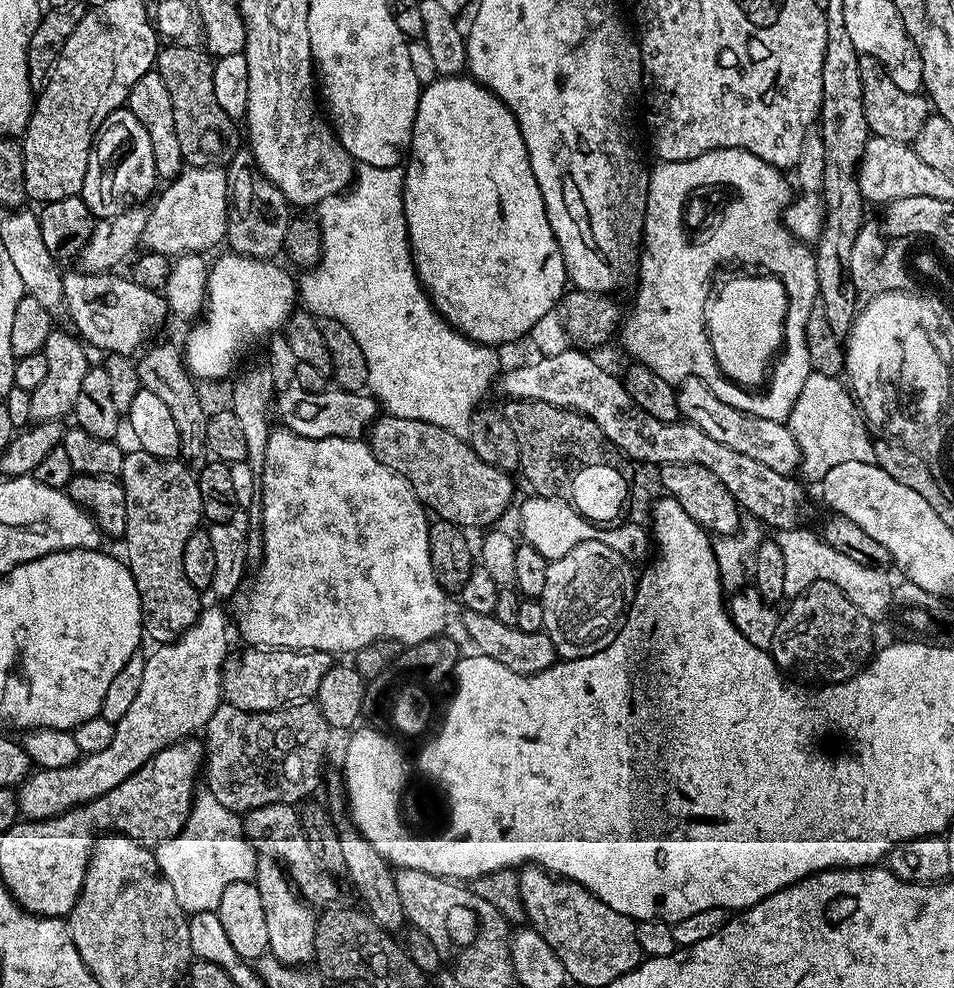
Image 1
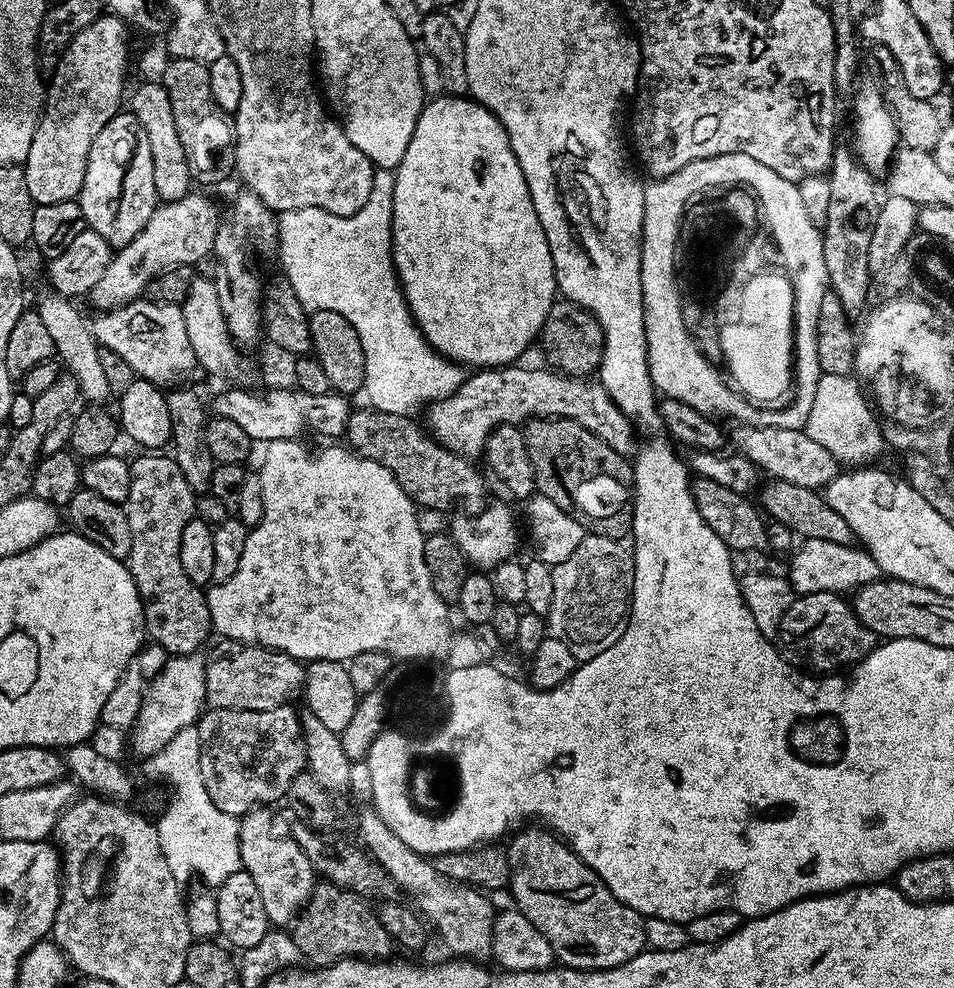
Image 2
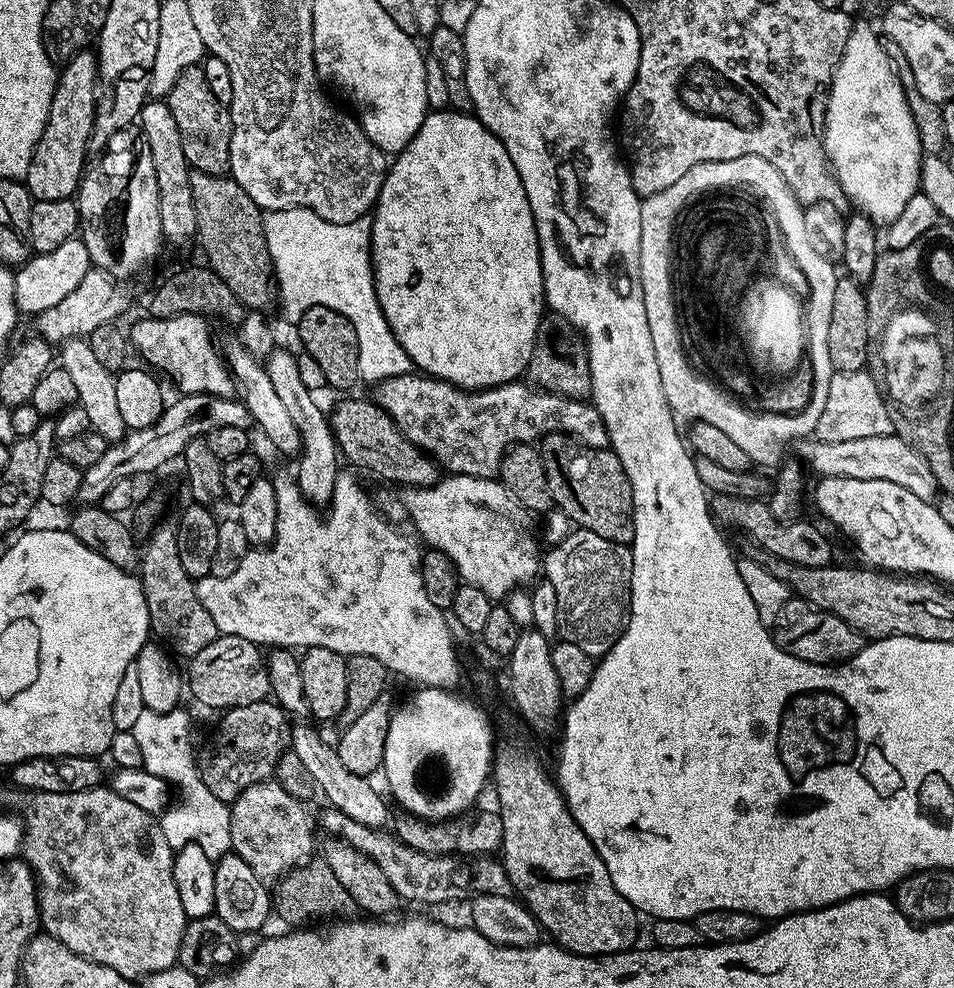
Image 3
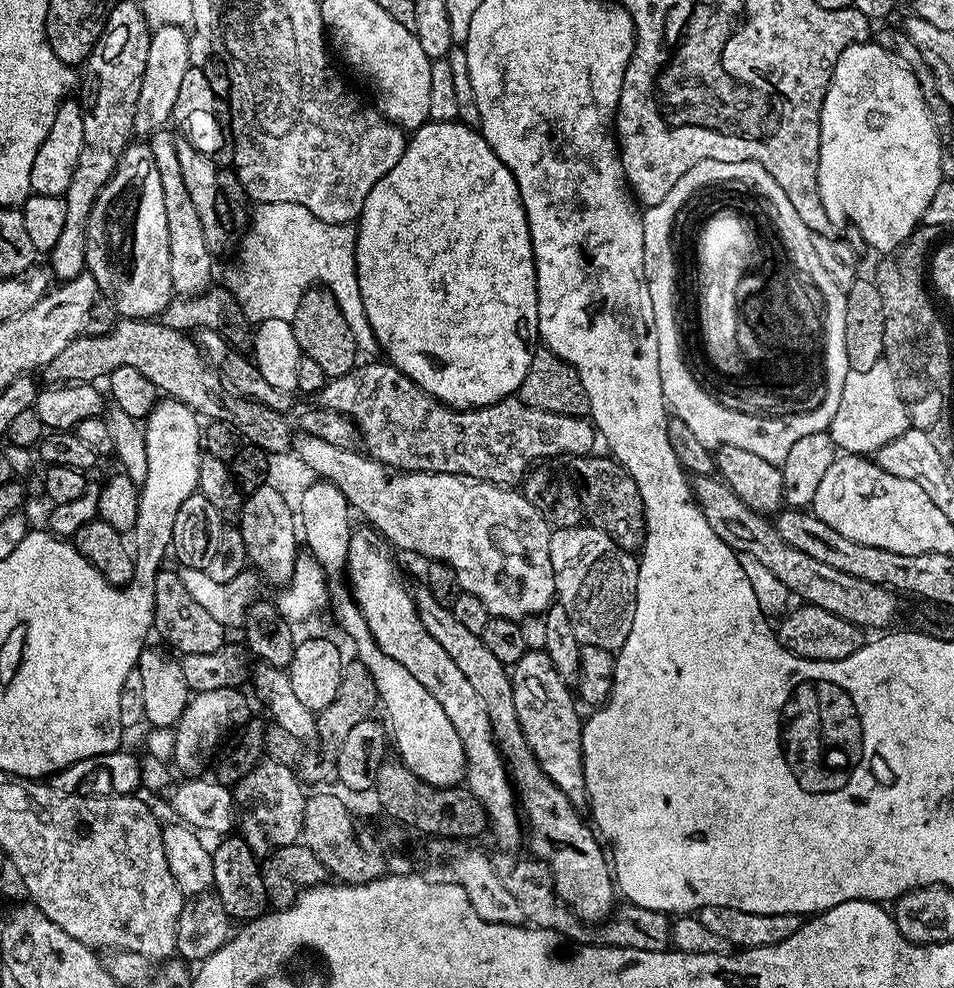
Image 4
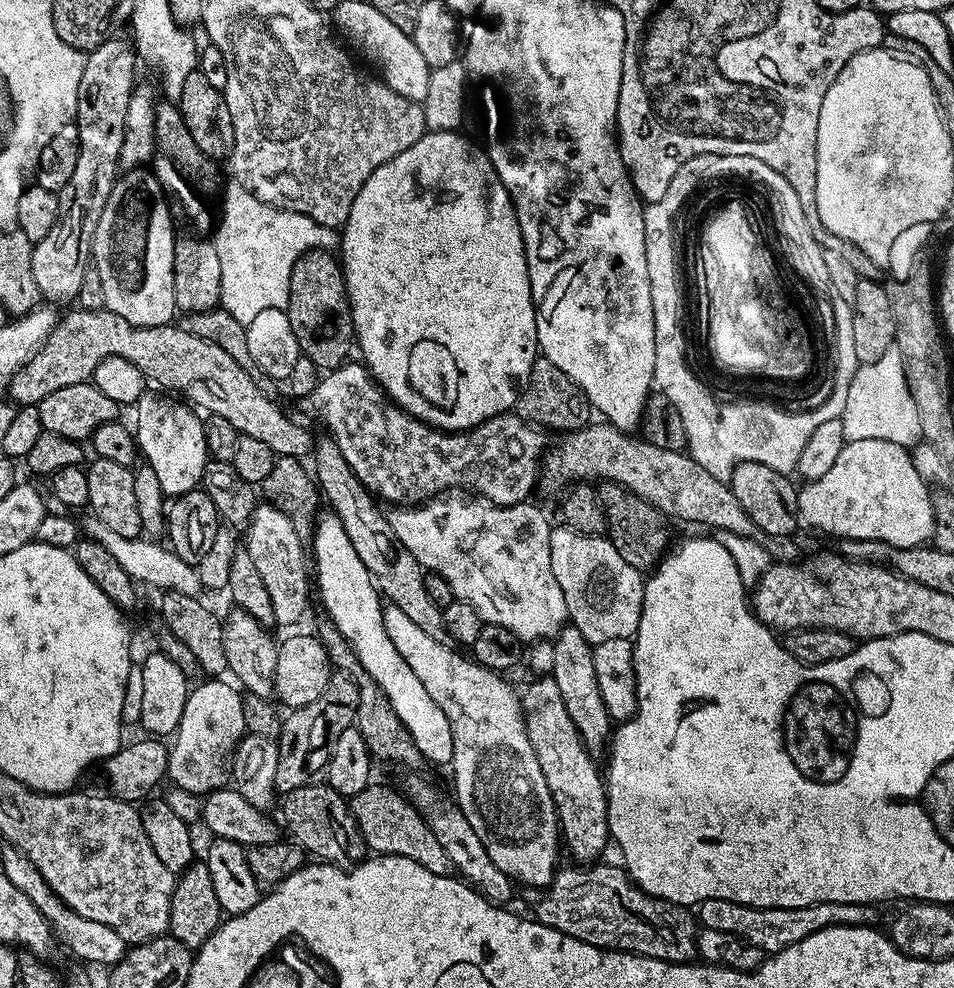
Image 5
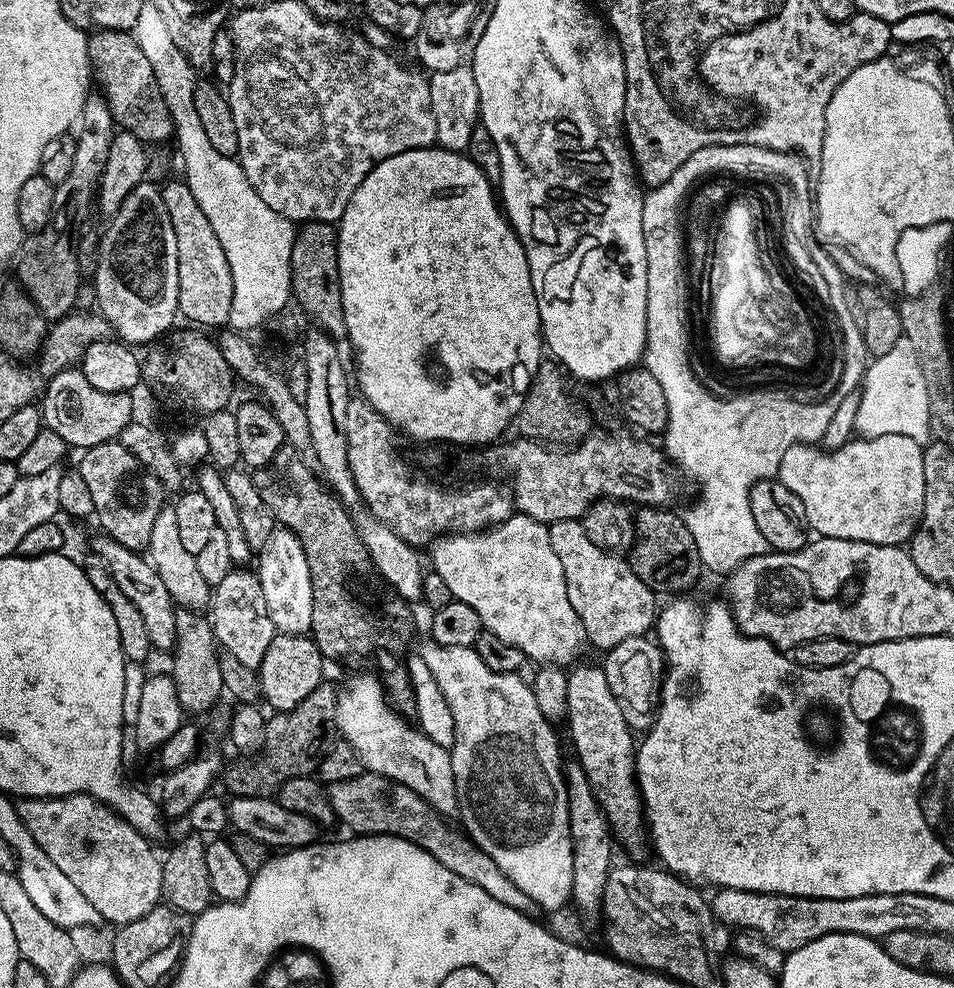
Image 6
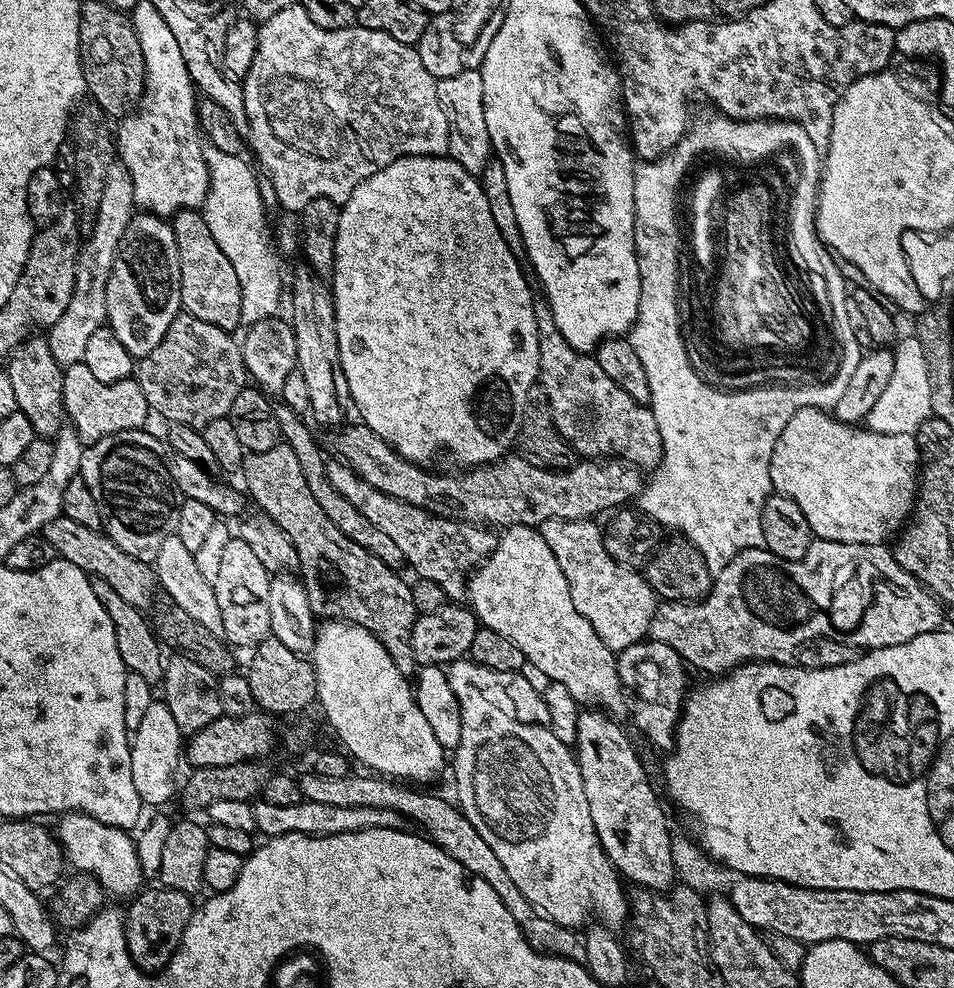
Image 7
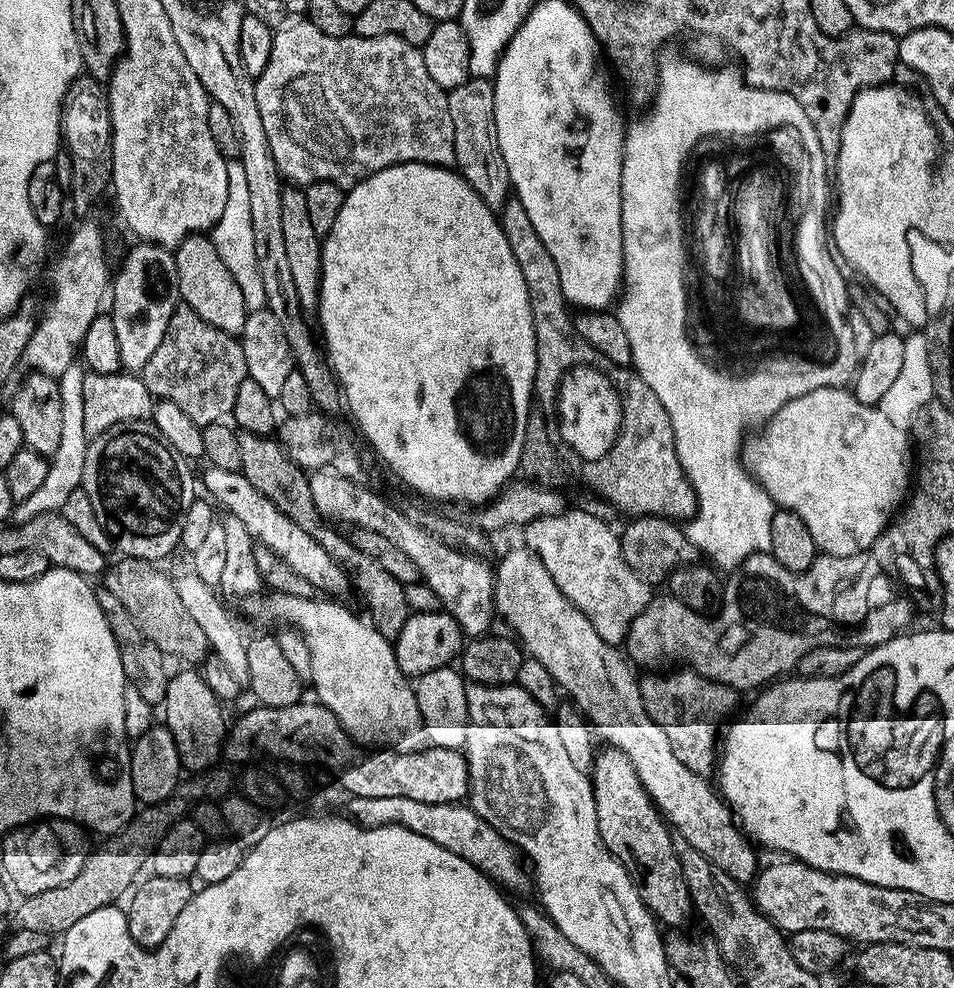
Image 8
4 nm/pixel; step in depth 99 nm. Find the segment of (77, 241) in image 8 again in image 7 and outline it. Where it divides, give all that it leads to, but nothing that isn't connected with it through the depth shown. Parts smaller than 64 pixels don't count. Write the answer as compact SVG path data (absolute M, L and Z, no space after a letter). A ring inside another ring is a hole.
M114 162L107 171L106 187L103 188L102 202L99 203L93 233L80 246L80 256L76 260L74 294L70 298L70 306L66 306L66 314L62 314L62 318L58 318L58 322L54 322L54 326L46 332L50 354L54 354L54 358L62 366L81 363L86 354L87 342L94 335L94 330L105 327L108 319L106 282L114 266L114 254L118 250L118 242L136 211L134 182L130 182L130 170L126 170L124 164Z

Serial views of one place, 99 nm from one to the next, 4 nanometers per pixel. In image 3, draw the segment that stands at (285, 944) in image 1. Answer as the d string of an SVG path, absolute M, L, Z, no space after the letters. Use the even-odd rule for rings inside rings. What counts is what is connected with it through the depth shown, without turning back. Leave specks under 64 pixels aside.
M275 778L263 780L246 790L230 805L230 838L232 839L231 851L258 874L258 878L265 882L275 882L285 876L292 868L305 863L313 855L312 852L312 824L304 813L305 805L294 799Z

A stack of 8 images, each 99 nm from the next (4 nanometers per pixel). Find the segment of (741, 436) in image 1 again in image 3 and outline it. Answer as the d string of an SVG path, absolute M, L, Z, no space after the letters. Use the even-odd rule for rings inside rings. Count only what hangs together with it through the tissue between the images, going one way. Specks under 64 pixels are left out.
M895 433L890 435L871 435L867 438L854 438L845 442L828 443L825 440L817 440L815 438L805 438L797 440L794 444L796 448L796 457L807 469L818 474L817 477L848 477L859 478L867 481L886 481L894 482L897 486L906 486L906 490L910 490L914 494L918 494L918 498L926 501L933 499L932 495L938 492L934 472L930 468L928 460L915 448L914 444L905 442L904 439Z

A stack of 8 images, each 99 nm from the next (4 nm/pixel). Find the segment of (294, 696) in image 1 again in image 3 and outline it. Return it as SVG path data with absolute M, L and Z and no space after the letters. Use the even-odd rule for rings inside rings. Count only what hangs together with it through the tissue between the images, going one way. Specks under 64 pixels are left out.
M217 635L216 640L210 646L206 646L206 650L198 650L198 654L191 657L187 664L187 695L192 695L204 708L227 710L269 699L272 687L265 653L261 645L246 638Z

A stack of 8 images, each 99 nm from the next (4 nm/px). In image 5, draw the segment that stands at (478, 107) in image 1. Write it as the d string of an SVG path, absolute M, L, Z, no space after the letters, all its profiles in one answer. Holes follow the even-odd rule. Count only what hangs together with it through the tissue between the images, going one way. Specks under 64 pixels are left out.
M425 131L424 136L414 142L414 146L402 150L402 154L390 158L390 162L378 166L378 170L374 170L374 174L362 182L358 198L354 198L354 206L350 206L350 218L346 218L338 240L338 259L344 270L348 301L352 307L352 331L358 352L364 355L363 363L377 384L388 393L388 399L393 404L411 414L415 420L426 422L432 428L441 428L444 432L465 432L467 428L478 426L498 414L513 411L516 397L520 395L522 385L531 374L538 355L537 301L532 295L516 208L502 178L498 178L496 167L487 151L478 145L459 131Z

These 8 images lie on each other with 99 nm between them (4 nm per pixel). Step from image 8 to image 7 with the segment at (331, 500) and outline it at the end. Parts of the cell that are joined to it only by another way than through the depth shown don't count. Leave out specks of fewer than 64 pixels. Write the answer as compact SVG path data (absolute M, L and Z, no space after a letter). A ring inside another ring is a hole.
M335 458L329 459L325 468L326 478L330 478L334 490L347 498L354 505L354 510L362 514L362 518L370 518L378 530L384 531L398 545L407 567L412 567L419 579L438 582L438 586L446 590L449 601L460 602L465 599L470 573L483 564L496 548L498 536L491 527L442 518L418 506L398 502L398 498L390 498L382 494L382 490L374 490L374 486L363 480L349 464Z

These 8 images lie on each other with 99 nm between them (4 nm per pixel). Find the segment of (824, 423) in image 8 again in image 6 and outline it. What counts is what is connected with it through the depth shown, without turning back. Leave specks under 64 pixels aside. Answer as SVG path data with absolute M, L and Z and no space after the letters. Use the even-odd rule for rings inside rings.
M882 434L882 438L853 438L840 448L825 450L815 443L795 444L782 452L778 479L806 506L808 527L817 537L846 538L871 544L904 546L920 526L924 509L924 448L906 434Z

